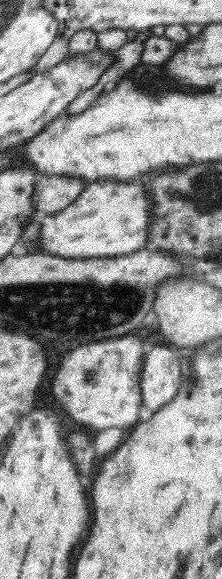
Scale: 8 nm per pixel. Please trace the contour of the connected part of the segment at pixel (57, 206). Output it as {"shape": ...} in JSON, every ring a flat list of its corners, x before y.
{"shape":[[41,174,36,178,31,204,42,216,63,211,79,197,85,186,79,176]]}

